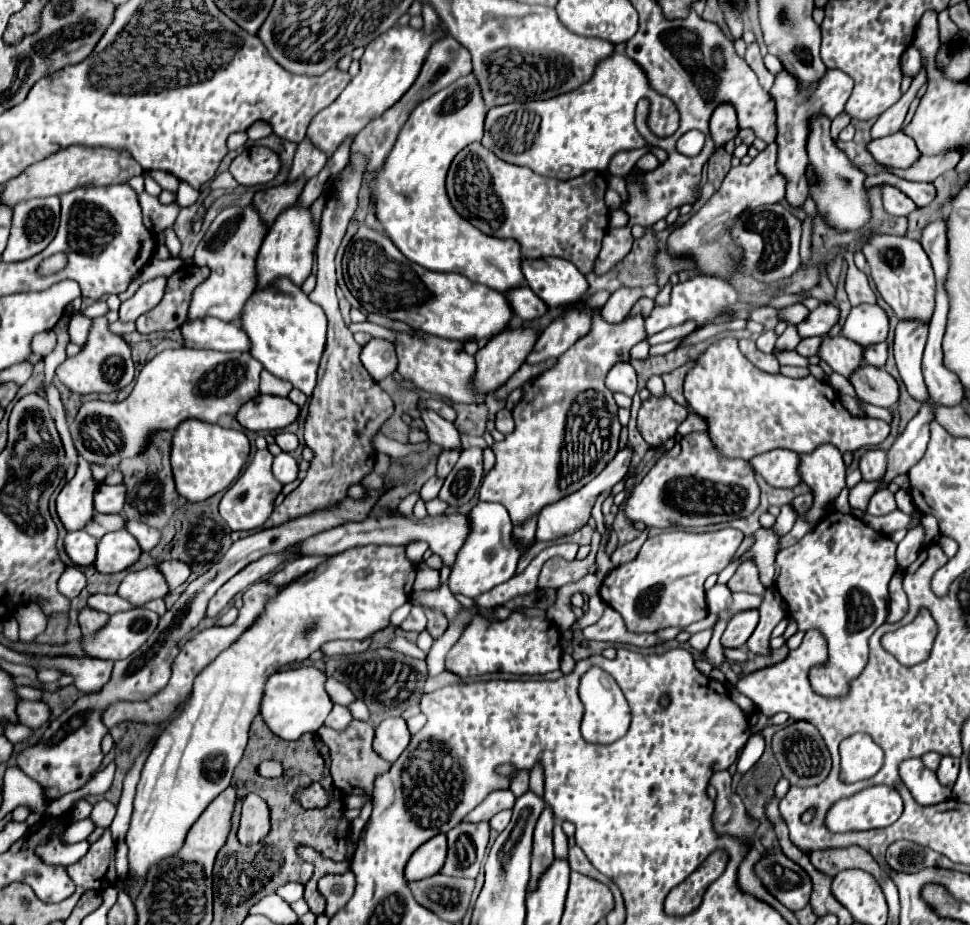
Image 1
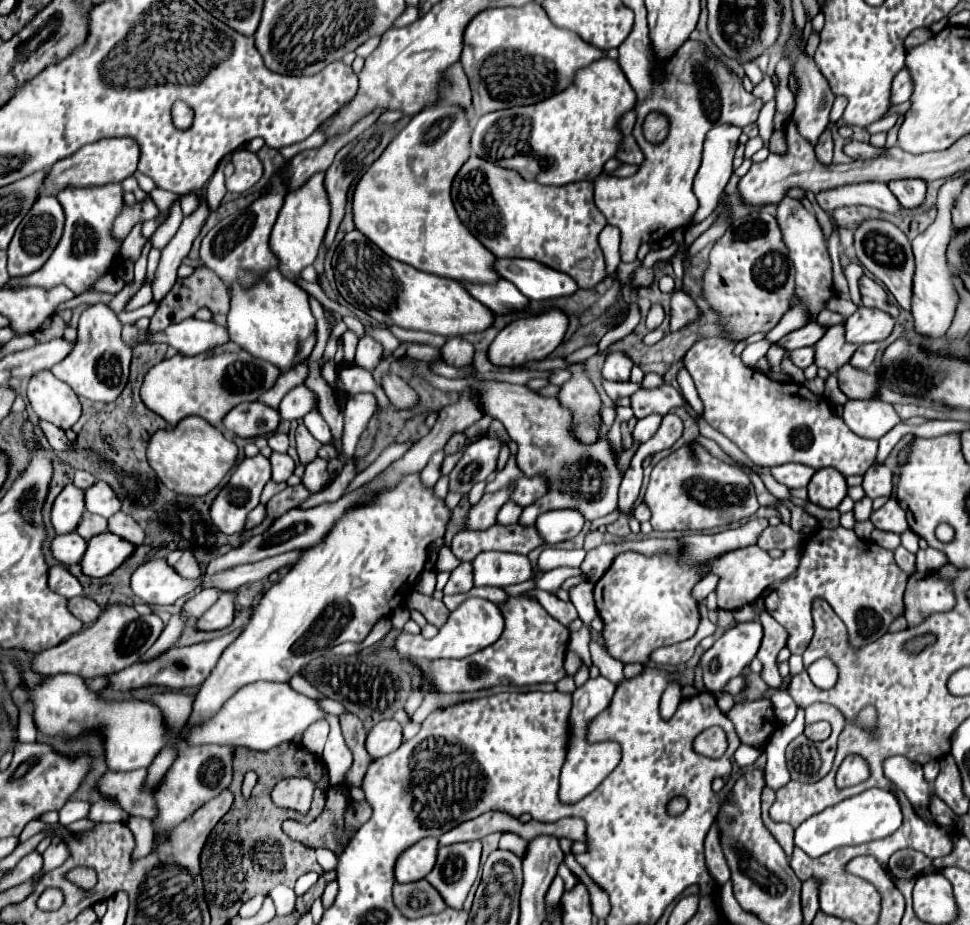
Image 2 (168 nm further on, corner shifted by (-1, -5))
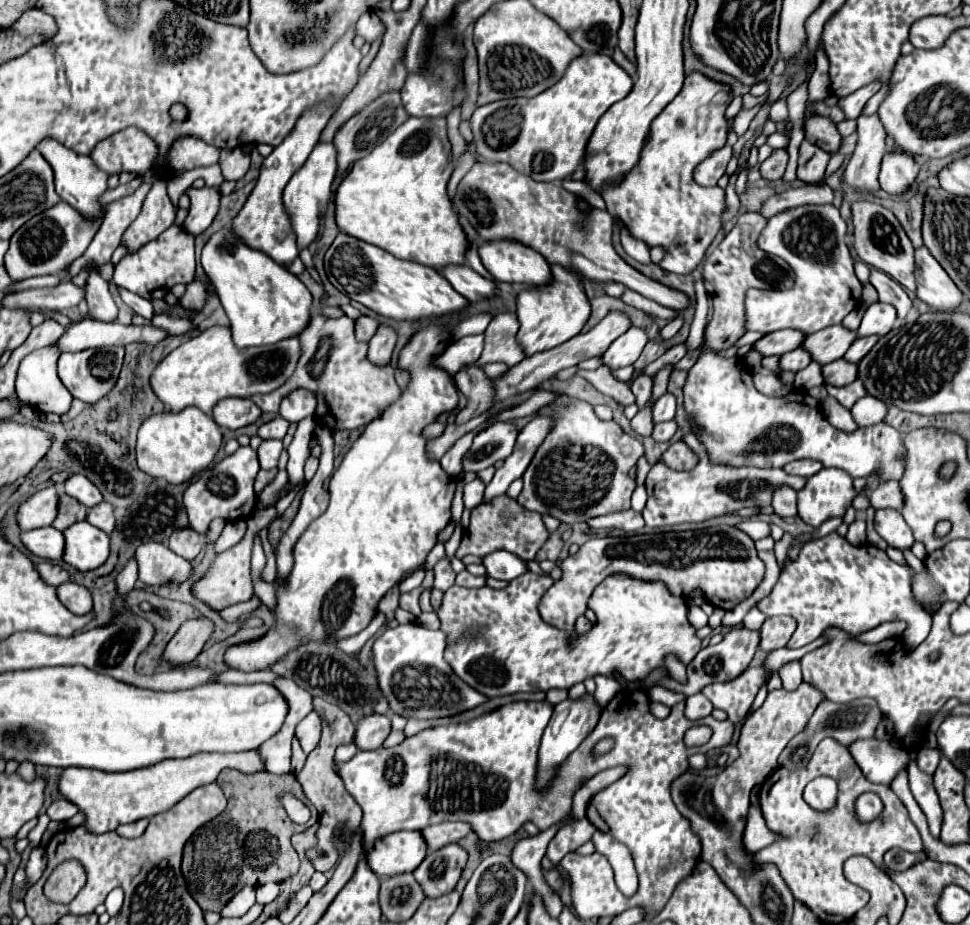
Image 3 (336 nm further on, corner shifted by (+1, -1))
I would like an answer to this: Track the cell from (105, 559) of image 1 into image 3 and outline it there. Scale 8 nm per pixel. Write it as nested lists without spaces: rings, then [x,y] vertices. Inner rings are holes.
[[[87,521],[73,523],[63,531],[65,551],[63,561],[79,571],[91,571],[105,563],[109,557],[109,537],[93,529]]]

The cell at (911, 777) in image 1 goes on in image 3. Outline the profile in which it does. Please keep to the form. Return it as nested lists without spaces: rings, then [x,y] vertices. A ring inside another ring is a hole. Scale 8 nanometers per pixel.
[[[857,739],[847,749],[863,775],[873,783],[889,785],[897,775],[897,769],[905,769],[905,761],[909,761],[905,749],[891,747],[887,739]]]

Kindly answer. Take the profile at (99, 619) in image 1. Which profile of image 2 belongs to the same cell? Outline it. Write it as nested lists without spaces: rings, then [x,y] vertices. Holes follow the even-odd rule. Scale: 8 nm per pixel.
[[[87,597],[69,599],[69,611],[71,611],[77,619],[81,619],[85,625],[95,623],[95,621],[99,619],[99,615],[101,615],[101,607],[99,607],[95,601],[87,599]]]

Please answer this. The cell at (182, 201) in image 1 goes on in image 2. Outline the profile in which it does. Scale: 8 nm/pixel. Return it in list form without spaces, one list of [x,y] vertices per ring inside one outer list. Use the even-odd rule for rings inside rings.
[[[188,193],[181,197],[180,205],[185,216],[193,213],[199,205],[199,199],[194,193]]]

